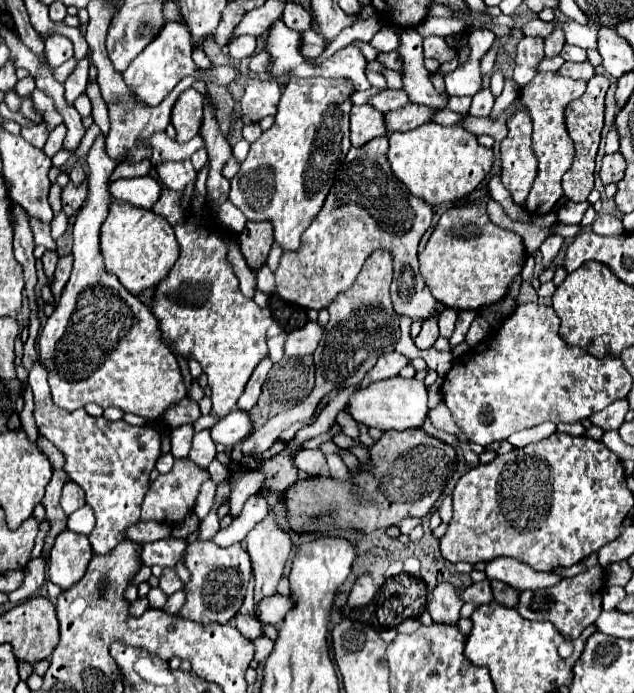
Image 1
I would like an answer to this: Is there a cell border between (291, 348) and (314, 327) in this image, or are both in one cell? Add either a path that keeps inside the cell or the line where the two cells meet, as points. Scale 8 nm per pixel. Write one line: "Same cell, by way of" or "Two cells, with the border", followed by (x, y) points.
Same cell, by way of (306, 342)

